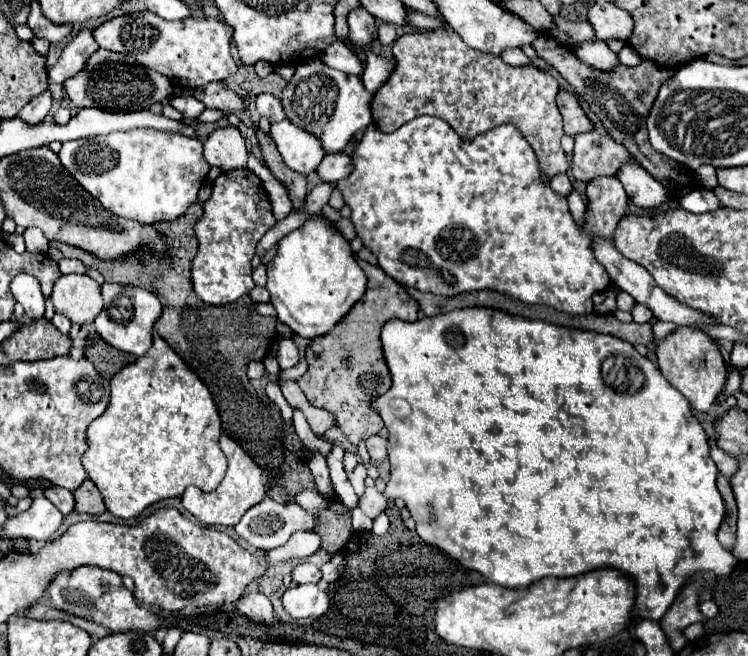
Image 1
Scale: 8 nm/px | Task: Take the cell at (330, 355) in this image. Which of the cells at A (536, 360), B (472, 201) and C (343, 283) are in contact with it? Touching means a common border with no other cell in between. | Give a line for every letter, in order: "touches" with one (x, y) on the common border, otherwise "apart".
A: touches (387, 365)
B: touches (390, 276)
C: touches (353, 304)

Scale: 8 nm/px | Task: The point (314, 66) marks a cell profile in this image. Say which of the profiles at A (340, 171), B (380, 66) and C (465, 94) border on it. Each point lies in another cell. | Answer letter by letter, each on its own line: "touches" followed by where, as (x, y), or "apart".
A: touches (334, 153)
B: touches (365, 87)
C: touches (370, 109)

